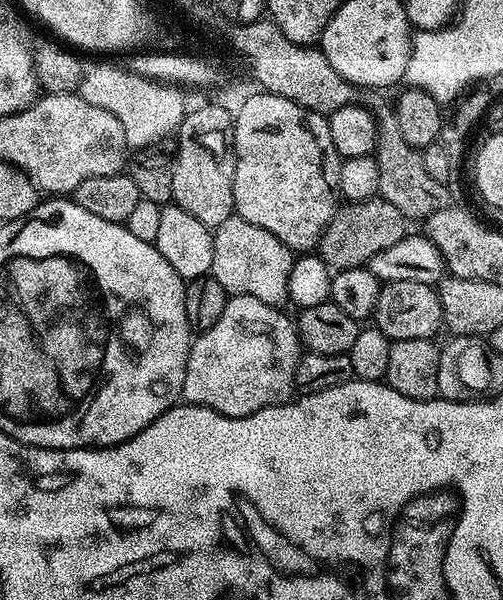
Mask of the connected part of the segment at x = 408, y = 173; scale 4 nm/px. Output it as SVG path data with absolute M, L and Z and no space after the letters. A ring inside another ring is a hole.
M377 102L371 106L371 113L376 119L377 127L375 157L379 164L380 197L395 204L395 208L399 208L399 212L403 212L409 220L424 220L447 208L451 204L448 190L450 187L439 180L431 180L427 168L423 168L421 150L403 140L394 107L390 103L388 106L385 102Z

